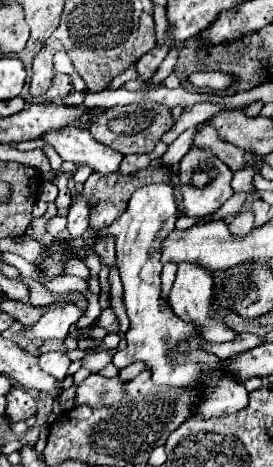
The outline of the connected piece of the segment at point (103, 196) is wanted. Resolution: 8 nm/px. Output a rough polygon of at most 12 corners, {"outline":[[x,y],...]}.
{"outline":[[169,167],[97,175],[85,193],[99,197],[89,224],[99,231],[123,215],[131,195],[149,183],[171,183],[179,215],[181,183]]}

